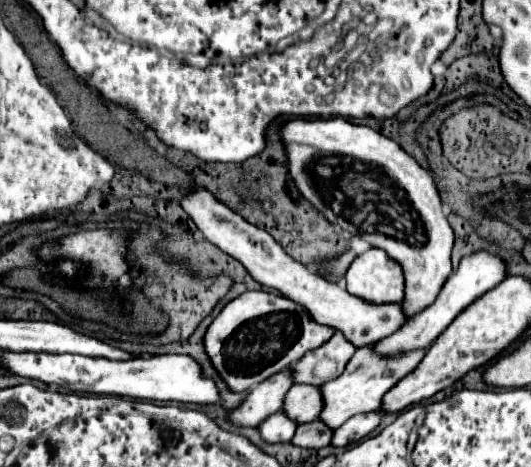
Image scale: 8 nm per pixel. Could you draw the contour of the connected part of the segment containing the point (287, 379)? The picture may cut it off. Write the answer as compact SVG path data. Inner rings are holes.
M287 369L271 375L269 379L253 387L247 399L237 409L233 409L231 421L245 427L257 427L261 421L283 407L283 395L287 395L293 385L295 383L291 383L291 375L287 375Z

